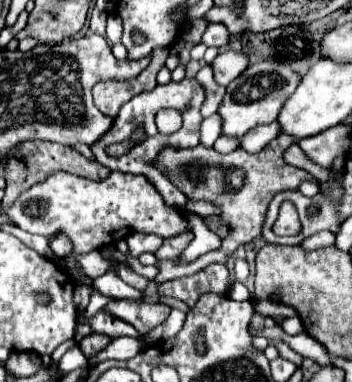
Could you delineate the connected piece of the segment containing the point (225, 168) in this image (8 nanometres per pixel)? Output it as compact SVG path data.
M281 134L279 138L275 138L271 144L267 144L267 148L263 148L261 152L257 154L247 154L243 148L237 148L229 154L219 154L215 152L213 148L209 146L195 146L195 148L173 148L173 146L167 146L159 152L157 156L157 166L167 170L167 178L191 200L211 200L215 204L219 204L221 208L221 220L229 226L229 230L233 230L233 234L243 234L241 240L251 242L253 238L257 238L261 234L261 228L263 228L263 222L265 222L265 212L267 212L267 206L269 202L273 200L273 196L277 192L283 192L283 190L291 190L291 188L297 188L301 180L313 180L317 182L311 174L303 172L301 168L295 168L295 166L289 166L285 160L283 160L283 154L285 150L291 146L291 144L297 144L297 140L289 134Z

